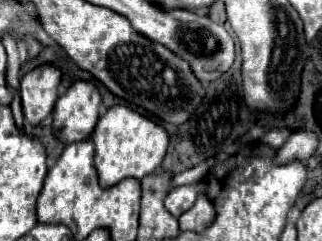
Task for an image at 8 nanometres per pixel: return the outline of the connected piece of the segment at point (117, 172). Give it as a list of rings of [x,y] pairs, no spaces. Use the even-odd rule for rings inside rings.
[[[114,105],[112,109],[108,109],[96,123],[90,139],[94,141],[94,167],[102,189],[110,189],[128,177],[140,181],[146,175],[154,173],[162,163],[168,147],[168,133],[154,121],[134,113],[126,105]]]

